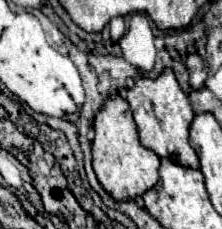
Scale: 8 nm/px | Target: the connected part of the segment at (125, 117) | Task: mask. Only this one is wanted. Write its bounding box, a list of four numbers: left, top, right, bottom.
[92,96,160,200]

